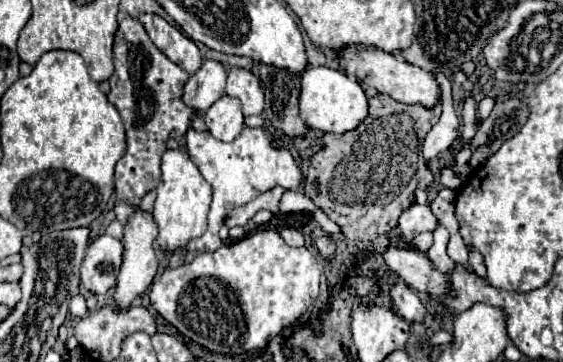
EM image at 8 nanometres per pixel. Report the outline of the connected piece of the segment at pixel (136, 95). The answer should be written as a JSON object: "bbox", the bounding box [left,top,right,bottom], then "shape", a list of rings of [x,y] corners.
{"bbox":[108,17,196,207],"shape":[[[124,17],[124,21],[120,23],[120,27],[116,31],[114,67],[116,67],[114,75],[108,79],[110,87],[112,87],[108,93],[108,101],[120,111],[120,117],[122,117],[124,129],[126,129],[126,153],[116,163],[116,199],[126,201],[136,207],[136,205],[140,205],[140,199],[150,189],[154,189],[160,181],[160,159],[162,159],[162,153],[166,151],[166,139],[184,137],[196,111],[182,103],[182,89],[184,89],[184,83],[188,81],[188,73],[184,69],[180,69],[176,63],[172,63],[164,53],[160,53],[154,47],[154,43],[150,41],[150,37],[146,35],[140,21],[132,19],[132,17]]]}

